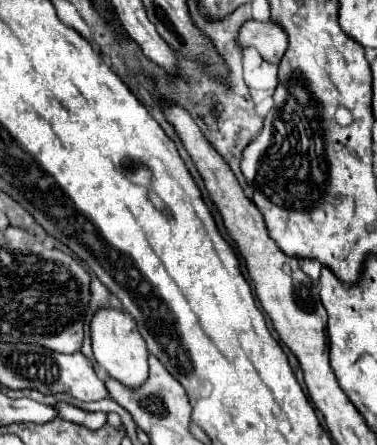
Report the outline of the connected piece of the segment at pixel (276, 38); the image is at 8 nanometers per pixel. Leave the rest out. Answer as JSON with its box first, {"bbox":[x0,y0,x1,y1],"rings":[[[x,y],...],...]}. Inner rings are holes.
{"bbox":[237,20,287,64],"rings":[[[247,20],[237,36],[239,48],[257,48],[261,58],[269,64],[279,64],[281,56],[287,50],[287,36],[283,36],[281,26],[275,22],[257,22]]]}

